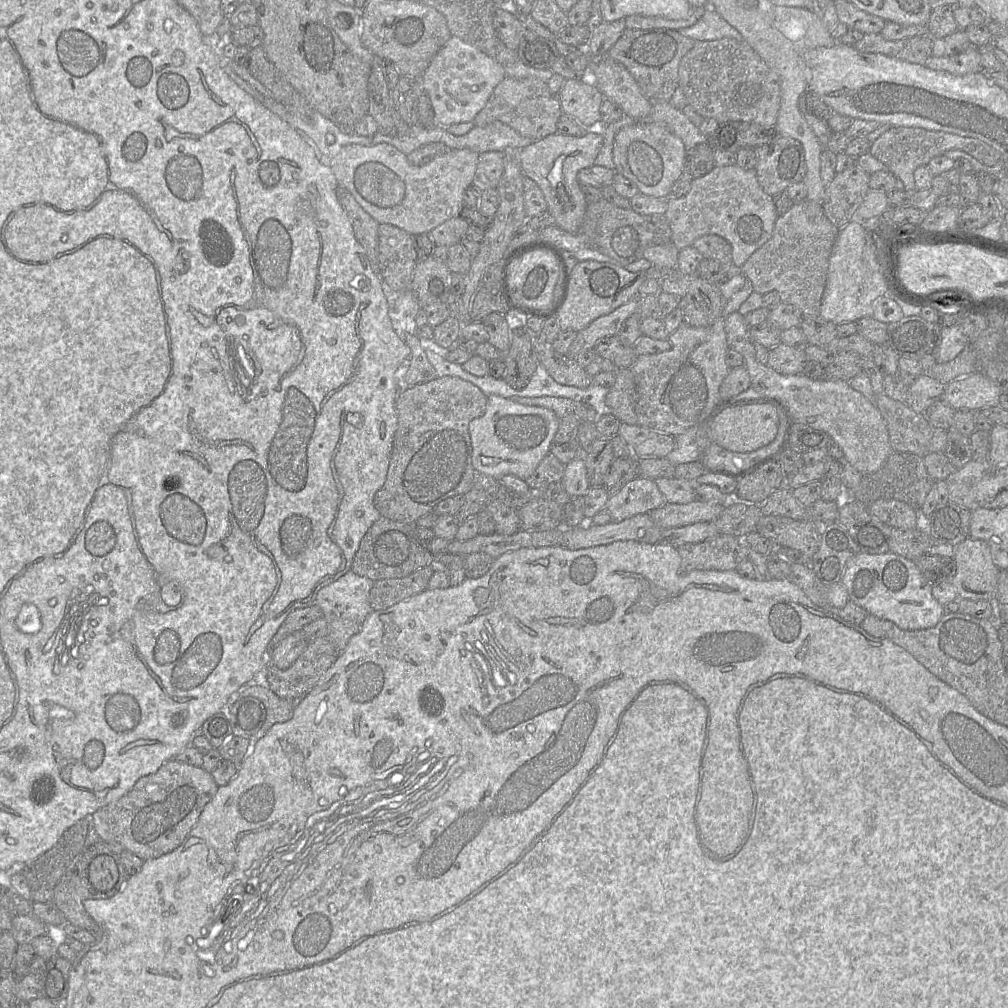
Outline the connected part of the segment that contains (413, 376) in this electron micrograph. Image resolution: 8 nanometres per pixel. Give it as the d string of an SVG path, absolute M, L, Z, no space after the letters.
M397 330L396 333L410 349L409 357L403 361L399 373L399 388L412 387L437 378L416 334L408 333L407 330Z

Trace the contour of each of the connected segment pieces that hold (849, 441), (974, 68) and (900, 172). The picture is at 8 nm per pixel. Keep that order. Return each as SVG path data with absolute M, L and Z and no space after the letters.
M733 312L724 317L724 329L728 349L733 349L743 356L743 366L750 378L750 386L759 394L782 401L788 408L796 423L804 424L825 432L842 450L843 458L855 467L861 474L878 470L893 452L886 422L874 402L851 387L849 382L836 379L814 380L802 373L780 374L766 364L758 362L754 355L754 342L750 338L750 330L744 323L744 316Z
M970 46L962 53L936 57L931 56L925 66L938 71L946 71L953 75L966 75L981 71L981 55L978 47Z
M891 127L870 145L869 153L894 174L904 190L914 192L917 190L914 171L919 166L927 165L932 158L945 155L949 150L965 151L988 166L994 166L1003 159L1000 152L979 139L911 127Z

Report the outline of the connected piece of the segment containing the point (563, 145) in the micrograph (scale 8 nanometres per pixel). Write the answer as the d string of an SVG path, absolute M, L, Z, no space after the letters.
M594 128L588 129L582 136L554 133L517 151L517 159L524 176L538 185L543 193L547 212L554 219L554 225L563 231L580 231L588 203L578 181L578 173L594 165L602 144L602 132L599 128Z

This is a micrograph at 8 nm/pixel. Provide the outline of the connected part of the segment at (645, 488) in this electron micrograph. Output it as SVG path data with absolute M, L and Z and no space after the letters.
M638 476L609 496L606 509L611 522L621 522L638 514L650 513L665 503L655 481Z

